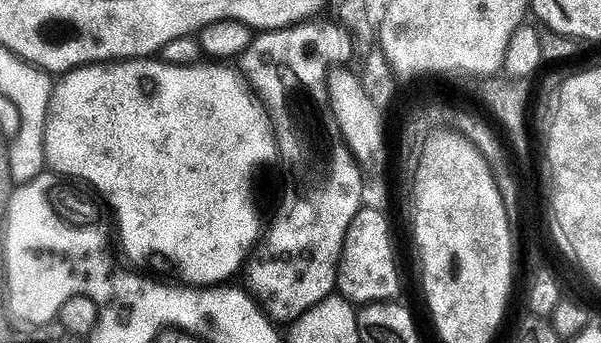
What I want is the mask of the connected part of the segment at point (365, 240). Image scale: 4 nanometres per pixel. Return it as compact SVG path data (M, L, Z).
M361 207L344 240L336 283L339 296L357 307L399 298L400 269L396 266L396 245L392 242L392 225L384 212L380 207Z

